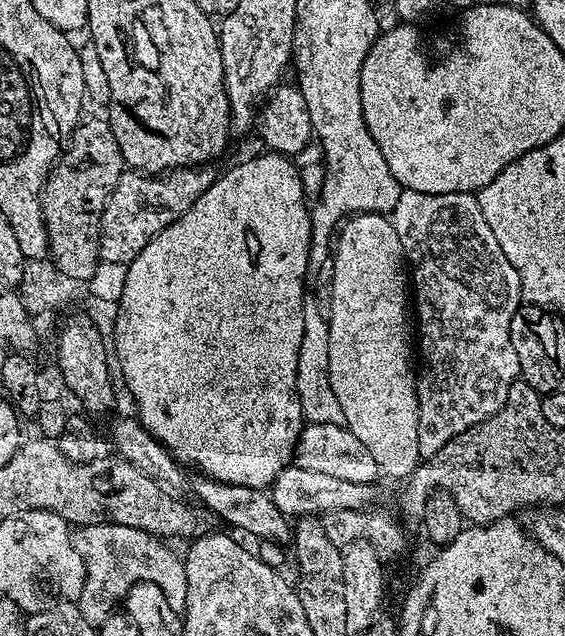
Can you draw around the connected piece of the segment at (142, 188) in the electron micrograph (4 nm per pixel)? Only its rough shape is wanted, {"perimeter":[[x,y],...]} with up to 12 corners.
{"perimeter":[[212,166],[126,170],[100,259],[126,266],[217,178]]}

